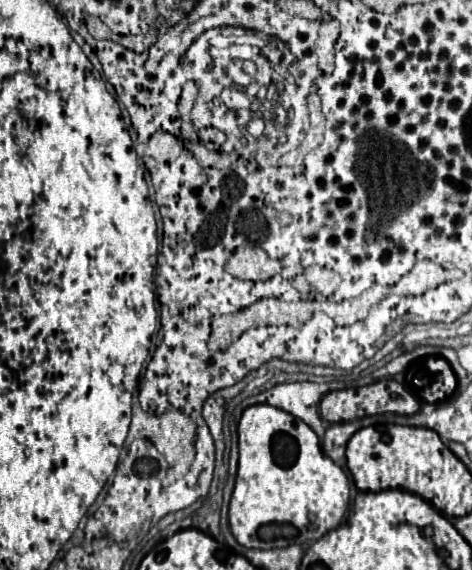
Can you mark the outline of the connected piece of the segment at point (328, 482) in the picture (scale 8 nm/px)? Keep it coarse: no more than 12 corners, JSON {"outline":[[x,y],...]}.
{"outline":[[272,405],[238,423],[228,523],[306,545],[350,507],[316,433]]}

